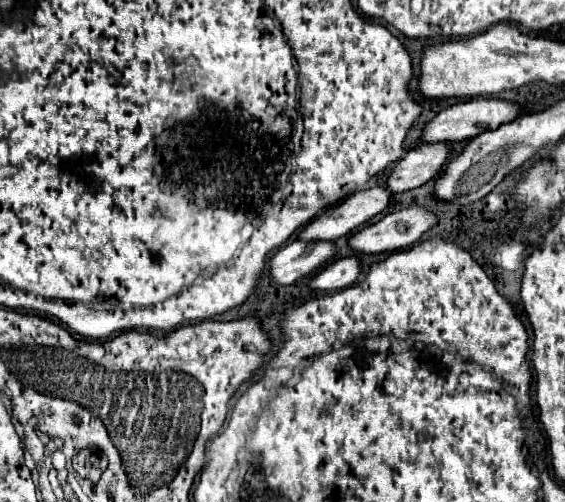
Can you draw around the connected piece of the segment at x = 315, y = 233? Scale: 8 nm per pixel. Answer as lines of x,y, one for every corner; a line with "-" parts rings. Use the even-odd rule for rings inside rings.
382,184
364,192
356,192
338,206
316,216
302,232
300,240
338,240
348,232
384,212
390,204
392,192

